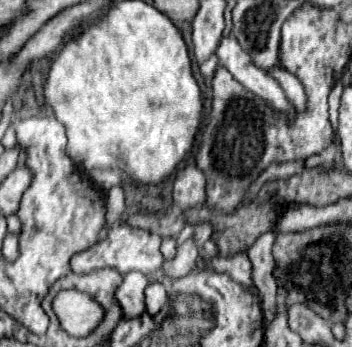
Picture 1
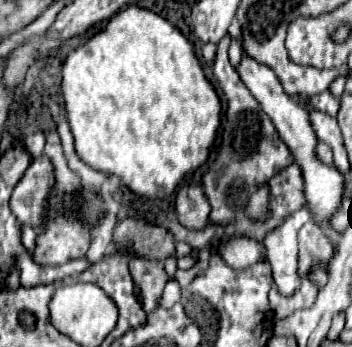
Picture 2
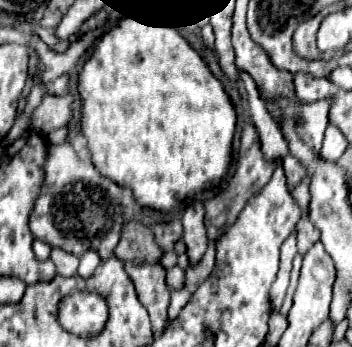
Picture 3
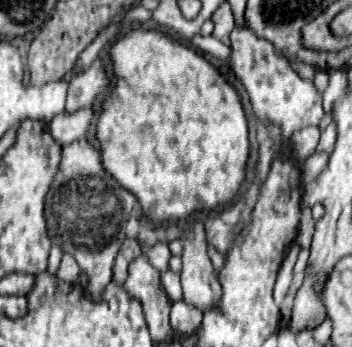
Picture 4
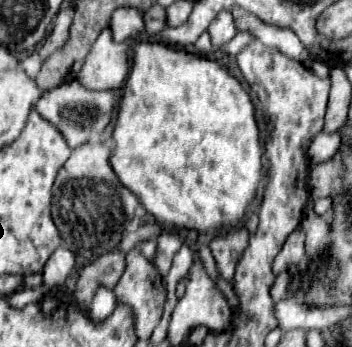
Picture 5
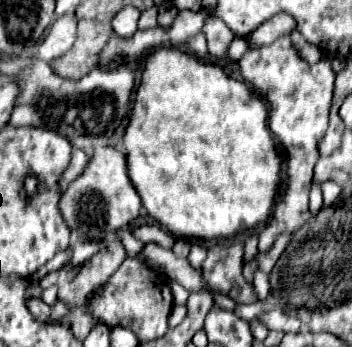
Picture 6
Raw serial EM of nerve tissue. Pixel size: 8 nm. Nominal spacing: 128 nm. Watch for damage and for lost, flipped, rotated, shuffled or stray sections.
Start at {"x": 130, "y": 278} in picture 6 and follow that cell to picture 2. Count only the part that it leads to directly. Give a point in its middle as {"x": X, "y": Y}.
{"x": 150, "y": 277}

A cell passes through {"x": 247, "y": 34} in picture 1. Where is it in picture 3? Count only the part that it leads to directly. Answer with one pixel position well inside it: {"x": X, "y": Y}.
{"x": 279, "y": 4}

